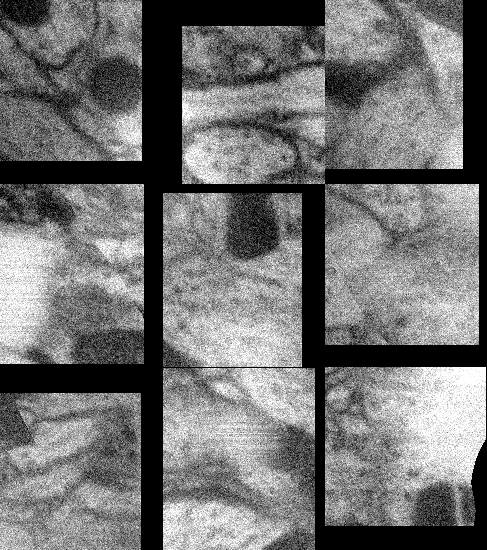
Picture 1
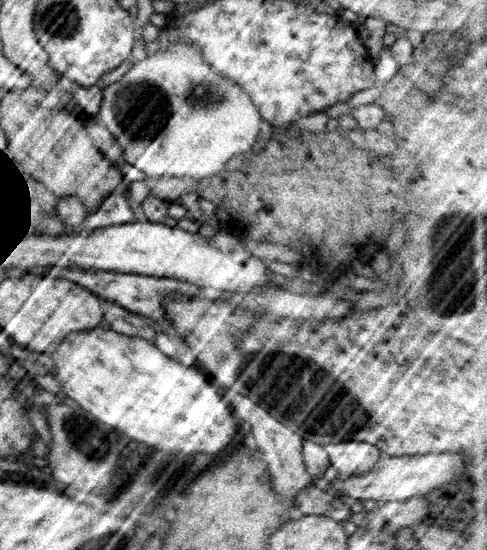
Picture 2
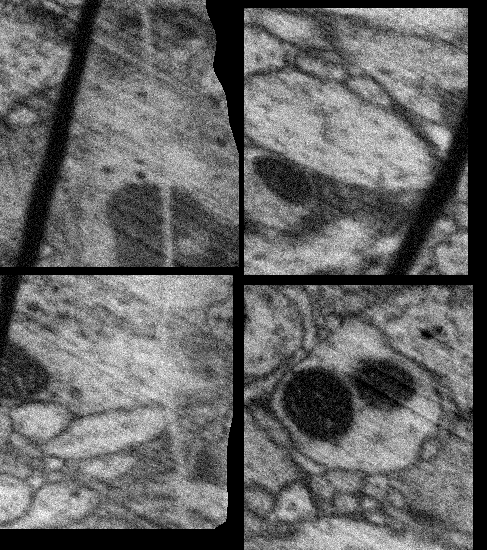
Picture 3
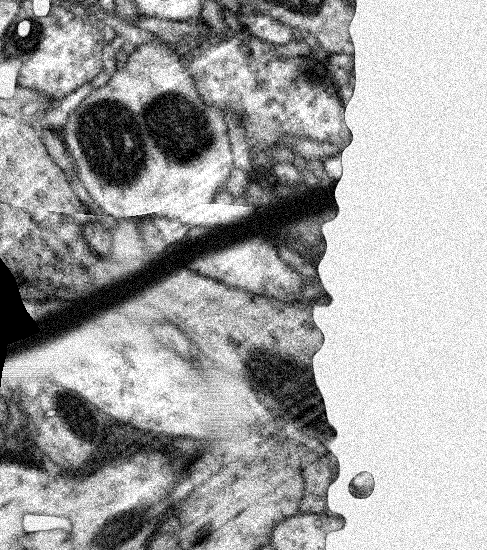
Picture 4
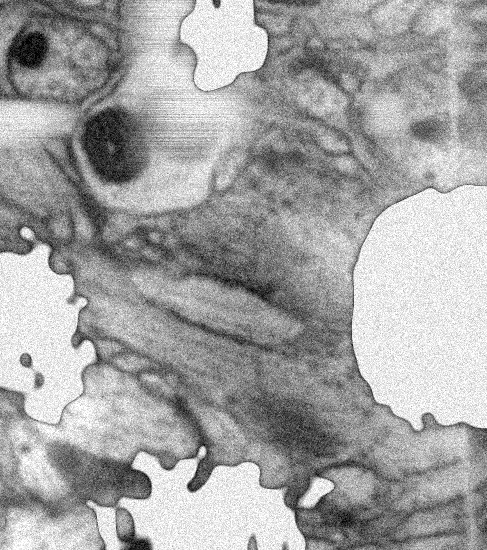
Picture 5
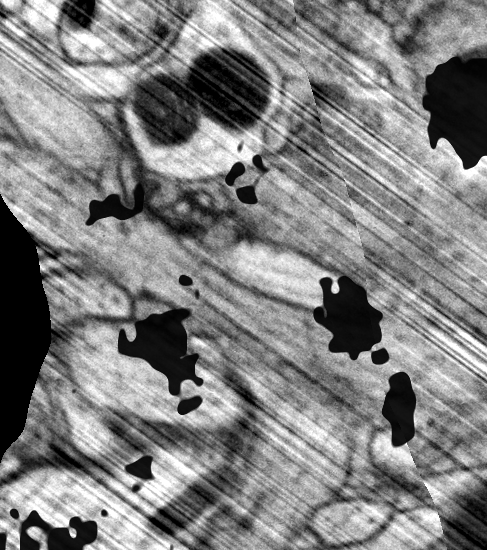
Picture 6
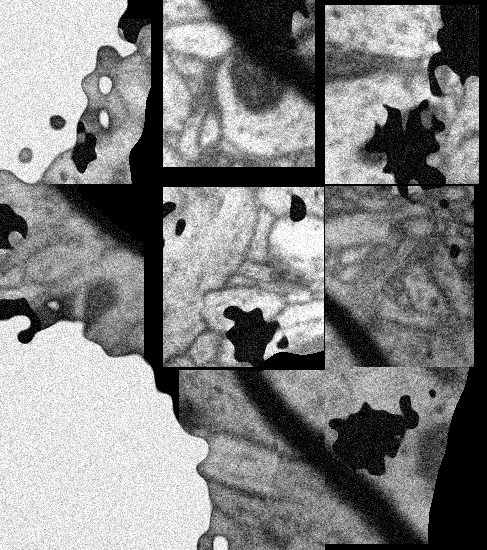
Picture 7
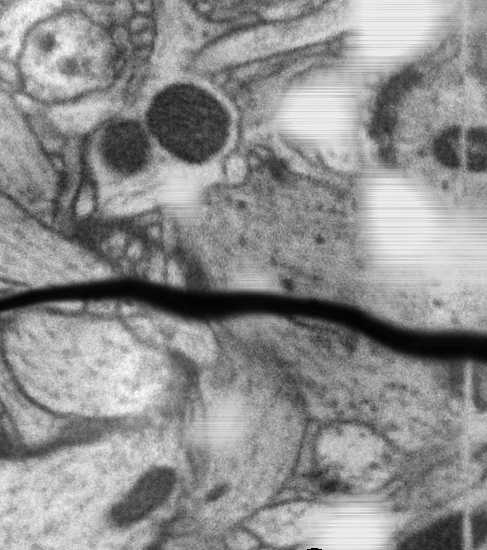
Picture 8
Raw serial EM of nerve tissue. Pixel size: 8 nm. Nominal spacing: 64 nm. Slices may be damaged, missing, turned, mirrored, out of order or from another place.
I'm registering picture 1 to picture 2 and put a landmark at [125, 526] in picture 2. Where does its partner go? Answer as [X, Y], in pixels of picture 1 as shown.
[310, 523]

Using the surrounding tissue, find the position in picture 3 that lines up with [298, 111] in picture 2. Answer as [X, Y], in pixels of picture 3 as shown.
[11, 106]

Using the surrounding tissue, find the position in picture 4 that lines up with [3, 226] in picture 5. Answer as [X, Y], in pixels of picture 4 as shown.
[42, 227]

